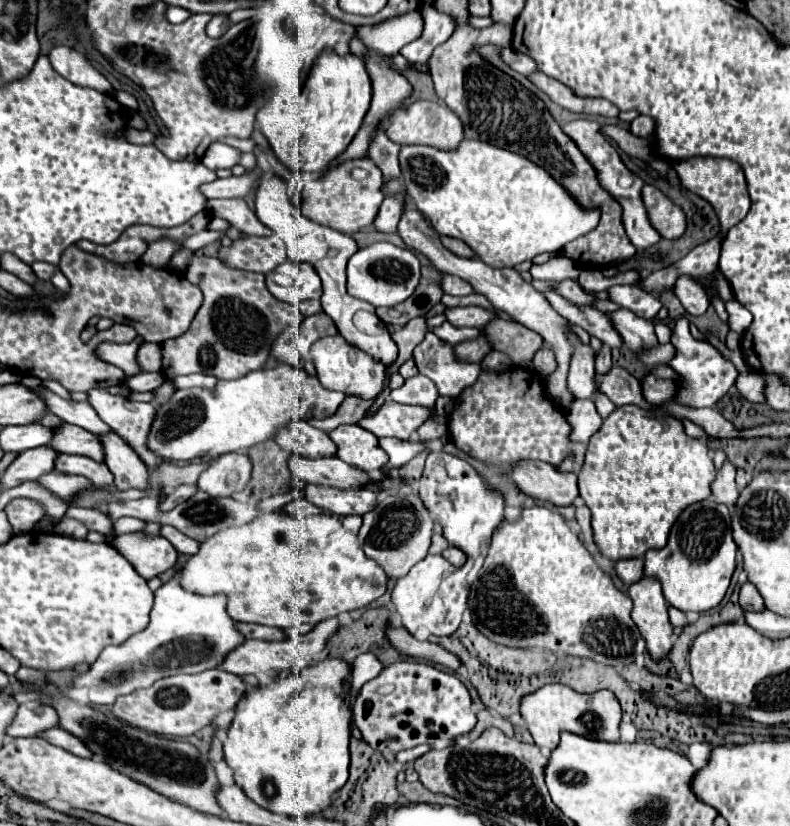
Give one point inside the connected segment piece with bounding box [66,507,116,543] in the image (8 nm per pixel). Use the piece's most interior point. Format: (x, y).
(95, 521)

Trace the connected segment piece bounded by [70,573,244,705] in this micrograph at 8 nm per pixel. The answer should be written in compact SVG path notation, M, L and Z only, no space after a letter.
M176 573L154 593L154 607L150 623L144 631L132 635L122 645L108 645L96 663L86 673L72 677L72 689L84 693L84 699L92 705L112 705L118 695L132 693L134 689L150 687L160 677L178 673L202 673L214 669L220 661L236 649L244 637L238 633L234 619L226 613L226 597L202 597L188 593L178 583Z

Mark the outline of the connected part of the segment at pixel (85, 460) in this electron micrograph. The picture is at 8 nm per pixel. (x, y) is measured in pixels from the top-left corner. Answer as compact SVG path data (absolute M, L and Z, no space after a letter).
M60 453L54 461L54 469L60 473L68 473L68 475L82 475L98 487L106 487L114 483L112 473L110 469L106 469L104 463L98 463L84 455L62 455Z

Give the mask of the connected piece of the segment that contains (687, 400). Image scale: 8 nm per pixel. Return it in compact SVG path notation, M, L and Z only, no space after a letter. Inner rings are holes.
M678 319L676 327L672 331L672 339L670 343L674 345L676 353L674 357L668 361L668 365L678 373L678 389L674 395L674 403L678 405L686 405L686 407L714 407L734 385L738 371L736 367L726 361L718 349L714 349L710 343L700 343L692 337L688 321L686 319ZM684 321L684 323L682 323Z

